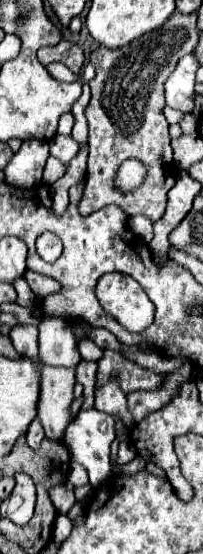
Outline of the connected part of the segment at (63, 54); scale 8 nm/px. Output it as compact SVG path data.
M61 40L59 44L55 46L47 46L47 48L41 48L37 52L41 64L51 64L51 62L61 62L65 64L69 70L73 70L75 74L79 74L81 66L83 66L83 48L73 44L73 42L67 42L67 40Z

